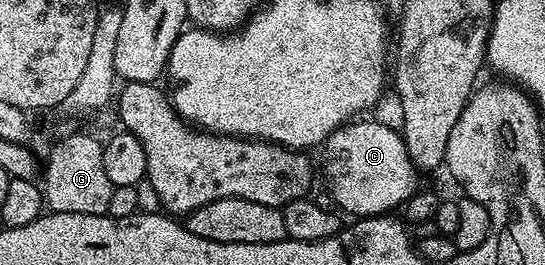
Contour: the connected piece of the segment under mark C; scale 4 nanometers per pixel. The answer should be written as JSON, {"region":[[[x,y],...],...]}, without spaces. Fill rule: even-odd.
{"region":[[[373,118],[346,123],[323,143],[323,172],[338,209],[350,217],[369,217],[396,211],[418,189],[419,172],[410,160],[404,137]]]}

